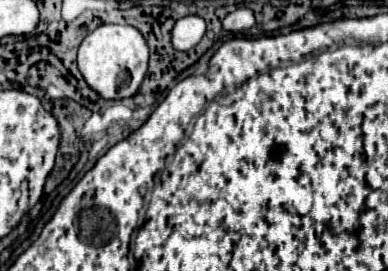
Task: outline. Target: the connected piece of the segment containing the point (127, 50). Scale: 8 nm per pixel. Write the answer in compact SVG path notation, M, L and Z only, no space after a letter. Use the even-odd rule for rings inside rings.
M101 24L91 34L85 36L77 53L77 65L85 82L107 100L129 98L137 92L141 80L145 78L149 62L149 46L143 34L133 26Z

